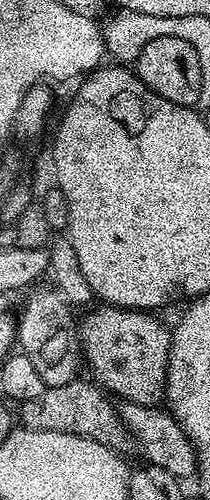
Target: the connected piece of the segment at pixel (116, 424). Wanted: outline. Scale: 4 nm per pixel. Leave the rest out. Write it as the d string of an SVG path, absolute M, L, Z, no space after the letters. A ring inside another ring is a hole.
M83 378L63 386L49 387L39 398L19 406L22 427L38 432L67 433L87 437L109 445L118 452L131 446L130 435L121 419L120 411L113 408L108 393L92 381Z

